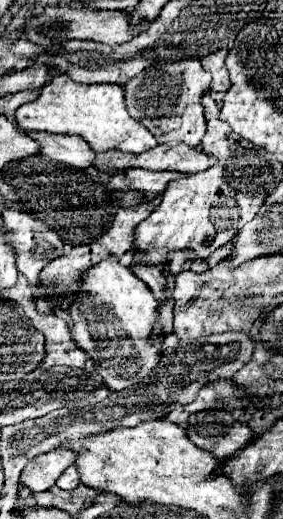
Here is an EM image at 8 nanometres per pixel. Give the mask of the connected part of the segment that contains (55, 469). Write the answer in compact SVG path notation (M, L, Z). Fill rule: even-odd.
M55 448L47 454L29 460L29 464L21 472L21 486L29 488L33 494L49 490L63 474L63 470L73 464L73 456L75 454L69 450Z

